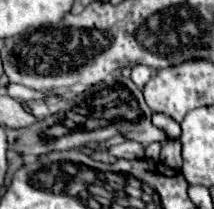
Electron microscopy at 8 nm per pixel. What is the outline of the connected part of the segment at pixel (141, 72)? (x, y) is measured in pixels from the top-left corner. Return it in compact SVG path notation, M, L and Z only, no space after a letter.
M138 64L138 66L134 66L132 68L132 82L136 84L136 86L144 86L144 82L148 82L148 78L152 76L152 70L148 68L148 66L142 66L142 64Z

